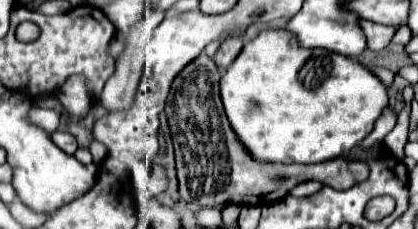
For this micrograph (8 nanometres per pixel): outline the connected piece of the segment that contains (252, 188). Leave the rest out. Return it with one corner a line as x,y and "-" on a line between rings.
200,54
192,64
188,64
180,76
172,82
168,100
166,100
166,118
172,134
174,154
176,154
176,170
180,182
182,200
196,204
200,208
218,206
218,204
266,204
270,194
276,192
276,200
290,194
294,186
306,180
318,180
324,186
337,190
348,190
354,184
368,178
370,166
364,160
348,160
334,158
320,164
276,164
276,162
260,162
244,148
232,130
218,88
220,72
212,58

